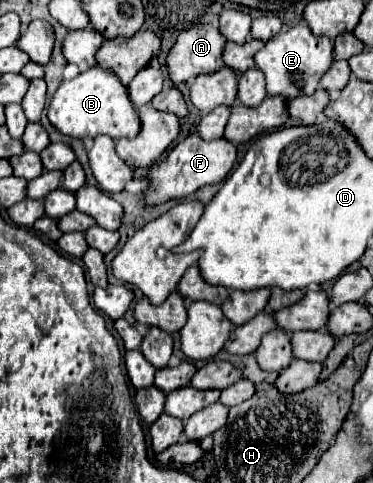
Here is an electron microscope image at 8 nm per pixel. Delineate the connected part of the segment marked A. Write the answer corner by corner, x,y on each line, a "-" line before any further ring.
212,23
196,25
182,31
166,59
170,79
178,85
196,75
218,71
224,65
224,45
226,37

